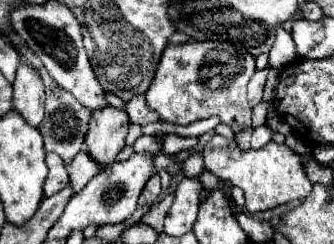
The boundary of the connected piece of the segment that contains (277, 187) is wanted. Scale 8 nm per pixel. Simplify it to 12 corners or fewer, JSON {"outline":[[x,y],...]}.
{"outline":[[214,134],[206,170],[238,186],[248,212],[312,190],[302,158],[268,142],[242,152]]}

